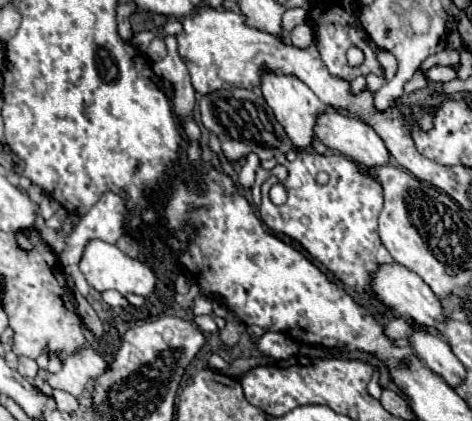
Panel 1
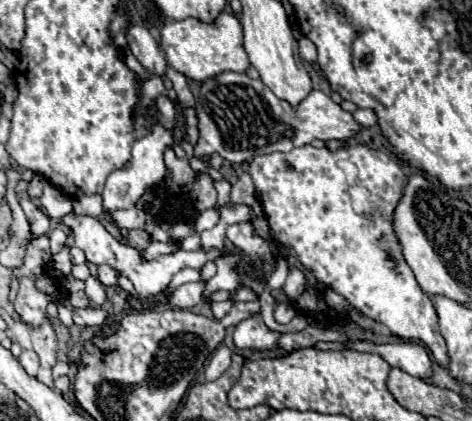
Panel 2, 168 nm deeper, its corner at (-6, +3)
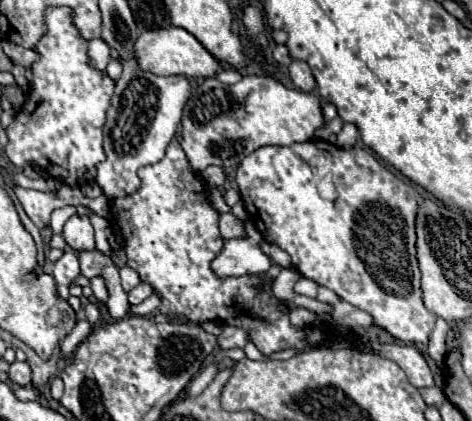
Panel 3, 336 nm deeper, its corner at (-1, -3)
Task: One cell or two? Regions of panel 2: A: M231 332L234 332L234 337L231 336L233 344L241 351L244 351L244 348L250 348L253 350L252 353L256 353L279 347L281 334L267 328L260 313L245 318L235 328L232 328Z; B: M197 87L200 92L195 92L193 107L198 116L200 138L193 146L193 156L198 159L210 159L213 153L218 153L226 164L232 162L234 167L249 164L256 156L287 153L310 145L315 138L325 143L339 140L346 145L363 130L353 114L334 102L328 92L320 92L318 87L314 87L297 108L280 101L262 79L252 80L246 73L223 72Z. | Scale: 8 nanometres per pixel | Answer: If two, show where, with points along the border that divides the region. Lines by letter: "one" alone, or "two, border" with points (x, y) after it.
A: one
B: one

